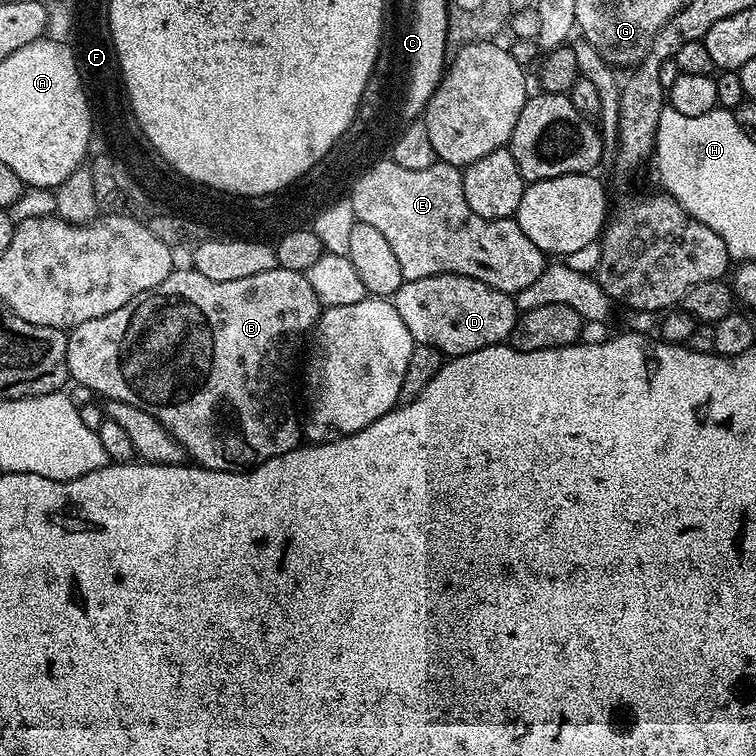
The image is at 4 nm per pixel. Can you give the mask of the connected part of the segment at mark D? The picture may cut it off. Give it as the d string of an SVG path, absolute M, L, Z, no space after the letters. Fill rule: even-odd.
M454 274L405 280L396 291L394 303L413 341L436 348L448 358L505 343L518 315L516 301L509 293Z

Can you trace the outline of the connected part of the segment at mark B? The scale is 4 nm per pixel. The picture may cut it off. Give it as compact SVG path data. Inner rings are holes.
M279 266L270 270L262 270L262 274L253 274L250 278L238 278L234 282L214 282L214 278L206 278L206 274L195 270L180 272L174 270L158 286L130 298L126 306L106 314L102 318L90 318L90 322L82 322L77 328L67 333L66 366L69 377L75 383L88 386L97 397L104 396L105 401L117 400L130 402L130 406L138 406L138 410L146 410L168 433L179 442L185 453L192 456L201 468L213 468L215 472L234 472L247 470L255 465L264 464L270 458L281 456L297 447L302 440L302 424L296 421L296 412L292 409L292 400L288 397L288 388L284 383L288 380L288 372L284 367L288 364L288 355L296 344L296 339L305 332L313 331L320 319L322 303L310 286L305 273L286 270Z

